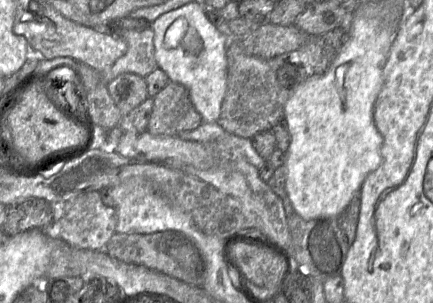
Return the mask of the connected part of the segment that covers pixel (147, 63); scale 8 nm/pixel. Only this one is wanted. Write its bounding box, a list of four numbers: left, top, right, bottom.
[101,25,158,83]

